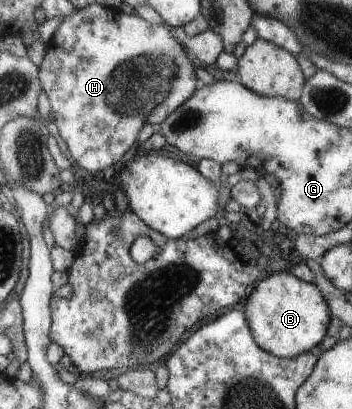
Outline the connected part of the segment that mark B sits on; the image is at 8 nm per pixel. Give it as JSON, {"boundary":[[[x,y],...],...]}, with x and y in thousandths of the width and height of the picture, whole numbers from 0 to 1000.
{"boundary":[[[810,658],[767,665],[767,670],[727,697],[727,709],[693,746],[690,758],[736,848],[795,875],[835,875],[895,858],[929,822],[940,785],[943,770],[932,736],[898,694],[864,689],[835,672],[818,672]]]}

